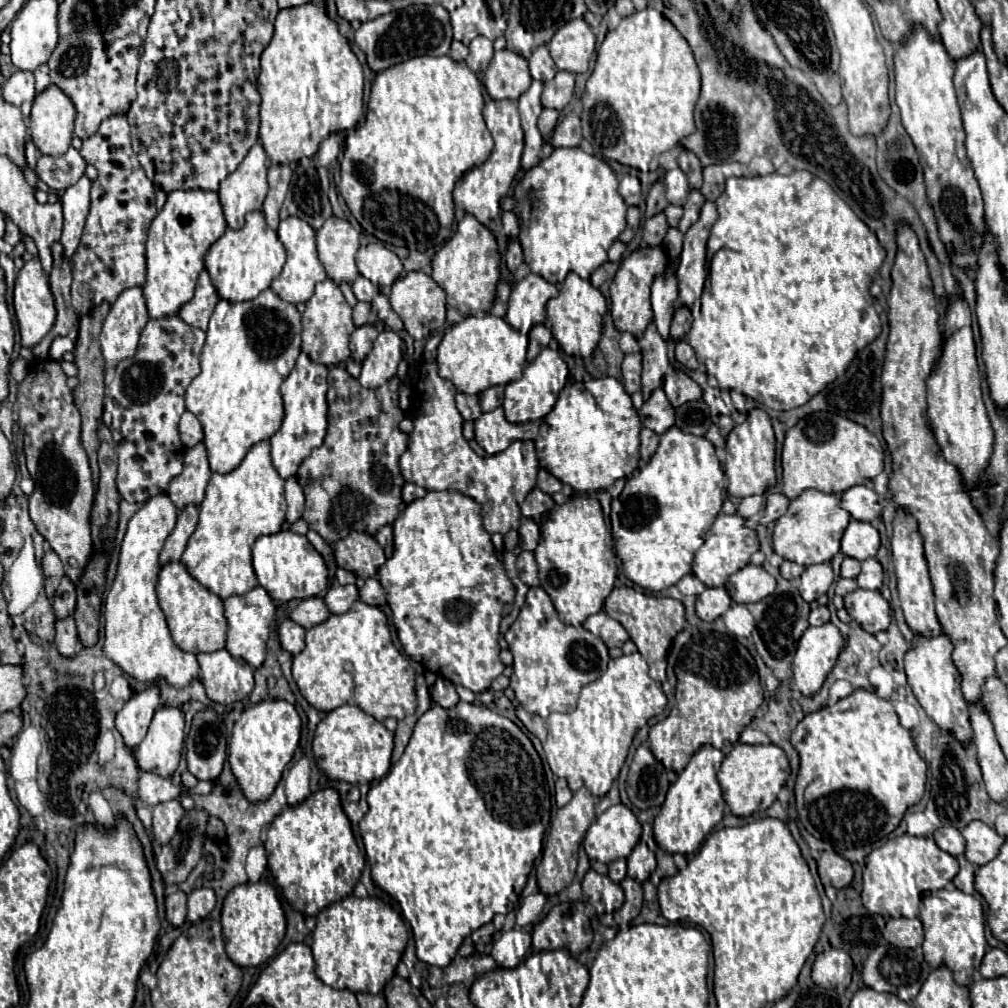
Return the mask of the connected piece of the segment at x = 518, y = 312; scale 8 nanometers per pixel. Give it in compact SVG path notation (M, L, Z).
M529 273L513 285L505 319L517 331L529 333L533 325L545 321L545 305L557 293L557 287L545 281L541 275Z

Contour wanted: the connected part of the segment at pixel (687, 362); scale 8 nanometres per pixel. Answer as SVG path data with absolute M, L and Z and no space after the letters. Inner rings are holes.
M677 341L675 345L675 359L685 365L687 369L697 369L697 359L695 359L695 351L687 341Z

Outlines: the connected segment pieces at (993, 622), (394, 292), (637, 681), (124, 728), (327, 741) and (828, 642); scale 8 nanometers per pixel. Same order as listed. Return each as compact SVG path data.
M899 223L897 257L891 269L891 279L893 279L893 287L891 287L891 293L887 295L891 331L889 331L887 353L885 353L885 363L883 363L883 377L881 377L881 383L883 383L883 401L881 401L883 437L893 455L893 479L889 483L889 489L893 493L893 501L897 505L907 507L907 511L917 519L919 531L925 539L925 559L929 563L931 583L935 589L935 609L937 609L937 617L943 627L943 633L947 633L955 645L951 659L957 671L961 673L961 687L963 687L965 701L983 705L981 685L987 677L995 675L995 653L1007 645L1007 639L997 619L997 603L993 599L993 569L999 557L999 543L987 531L981 515L973 507L959 471L943 459L939 445L935 443L933 433L927 427L925 379L933 371L933 365L939 357L943 335L941 335L939 313L937 313L939 301L933 293L925 255L921 253L915 231L911 231L911 227L907 227L905 223Z
M413 271L413 273L407 273L405 277L397 279L393 283L389 301L391 301L391 307L395 309L395 313L403 319L405 331L413 339L427 339L431 333L443 329L446 324L446 293L423 271Z
M639 653L611 659L609 669L581 689L573 713L551 713L547 717L549 733L543 749L551 771L567 779L571 791L587 787L595 797L603 797L627 759L633 735L651 717L661 715L665 705L667 697L661 685L649 677L647 661Z
M149 685L147 689L135 693L117 713L115 727L123 735L125 743L133 749L139 745L147 733L147 727L151 723L151 717L155 709L161 705L159 687Z
M341 705L333 709L315 729L313 755L319 769L335 781L347 781L351 785L357 785L381 779L391 767L391 753L393 733L387 731L381 721L361 711L357 705Z
M831 621L819 627L807 627L793 657L793 681L803 695L813 695L821 689L841 647L843 637Z

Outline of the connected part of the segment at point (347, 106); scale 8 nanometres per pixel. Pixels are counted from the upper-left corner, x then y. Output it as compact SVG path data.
M315 3L281 9L275 19L275 33L261 55L259 73L261 93L261 129L259 139L271 163L291 163L301 157L313 157L319 143L331 133L347 131L363 115L363 69L351 51L349 41L337 31L337 23Z

